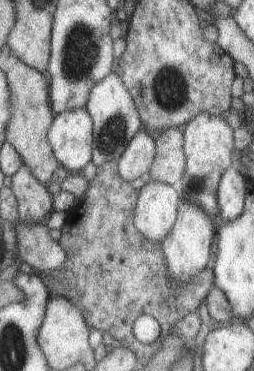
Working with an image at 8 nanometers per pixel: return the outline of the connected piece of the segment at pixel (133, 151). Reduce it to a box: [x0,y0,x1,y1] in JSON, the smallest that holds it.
[119,127,159,180]

